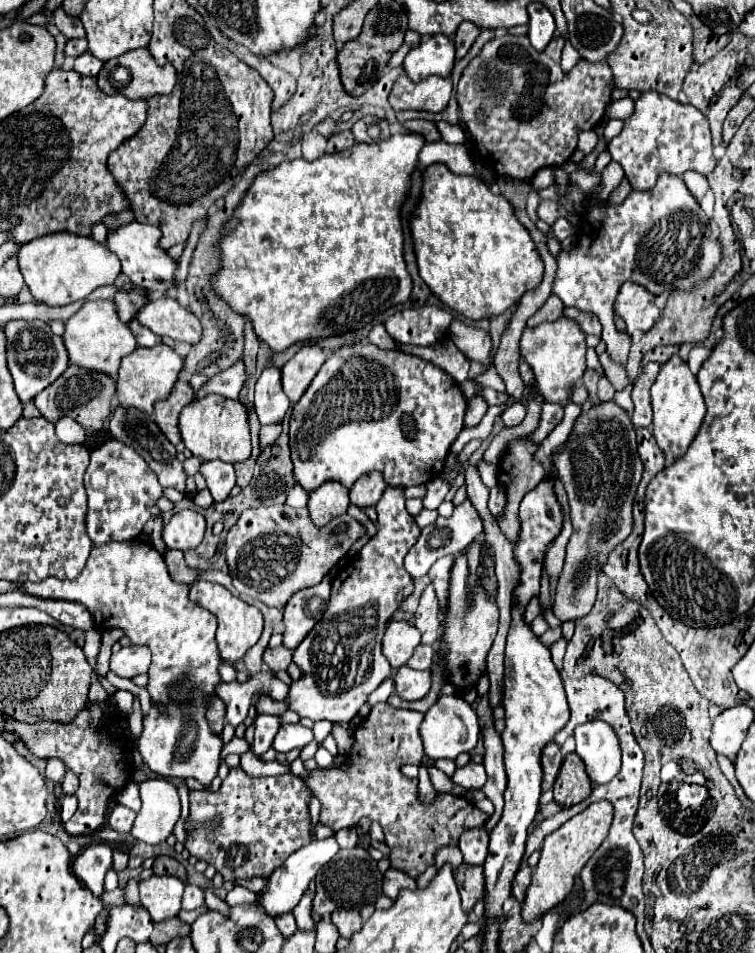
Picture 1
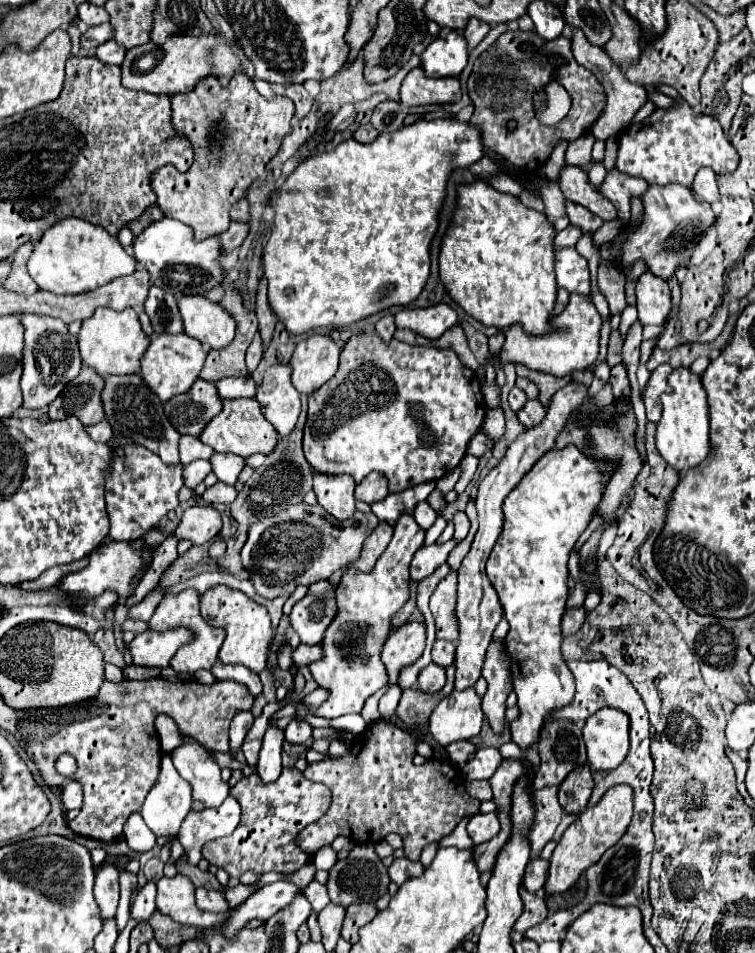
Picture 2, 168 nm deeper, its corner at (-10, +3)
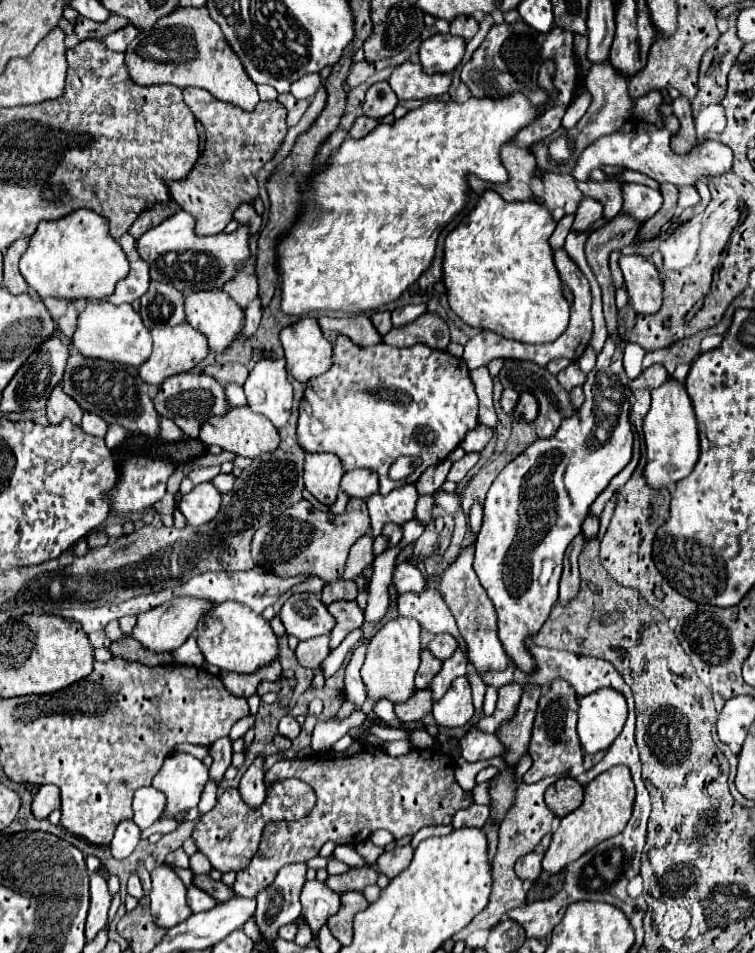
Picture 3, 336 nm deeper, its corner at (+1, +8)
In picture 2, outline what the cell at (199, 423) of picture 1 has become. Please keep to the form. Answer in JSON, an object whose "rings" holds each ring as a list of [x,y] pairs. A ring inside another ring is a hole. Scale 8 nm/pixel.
{"rings":[[[255,397],[237,401],[223,399],[221,413],[205,425],[199,439],[217,453],[235,453],[241,457],[249,457],[253,453],[271,453],[273,447],[277,445],[277,431],[273,429],[273,425],[269,425],[269,421],[265,421],[261,405]]]}

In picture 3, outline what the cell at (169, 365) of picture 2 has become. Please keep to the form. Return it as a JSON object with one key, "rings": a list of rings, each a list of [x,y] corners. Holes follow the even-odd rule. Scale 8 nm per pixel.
{"rings":[[[184,322],[178,326],[156,326],[152,330],[152,338],[154,338],[152,356],[140,366],[140,376],[146,384],[162,384],[168,376],[190,372],[208,354],[206,336],[202,336],[196,328],[190,328],[190,324],[184,324]]]}

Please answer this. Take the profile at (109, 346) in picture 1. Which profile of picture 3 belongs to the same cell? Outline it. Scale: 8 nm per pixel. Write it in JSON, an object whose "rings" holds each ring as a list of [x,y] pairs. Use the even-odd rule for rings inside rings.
{"rings":[[[106,300],[88,302],[84,306],[78,318],[78,328],[74,332],[72,344],[80,354],[88,358],[100,358],[130,366],[140,366],[152,354],[152,336],[150,330],[144,326],[140,314],[130,304],[114,306]]]}

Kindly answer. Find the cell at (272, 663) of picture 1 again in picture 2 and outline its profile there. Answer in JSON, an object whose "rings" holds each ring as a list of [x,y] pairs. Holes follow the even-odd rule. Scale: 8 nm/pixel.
{"rings":[[[299,645],[297,649],[293,649],[293,663],[297,667],[305,667],[309,665],[311,661],[317,661],[321,657],[321,647],[319,645]]]}

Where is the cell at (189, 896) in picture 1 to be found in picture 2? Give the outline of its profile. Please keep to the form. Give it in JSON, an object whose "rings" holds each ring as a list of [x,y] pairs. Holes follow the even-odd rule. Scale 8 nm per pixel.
{"rings":[[[197,889],[197,907],[203,911],[211,911],[211,913],[223,913],[227,911],[227,901],[223,897],[221,891],[207,891],[207,889]]]}

